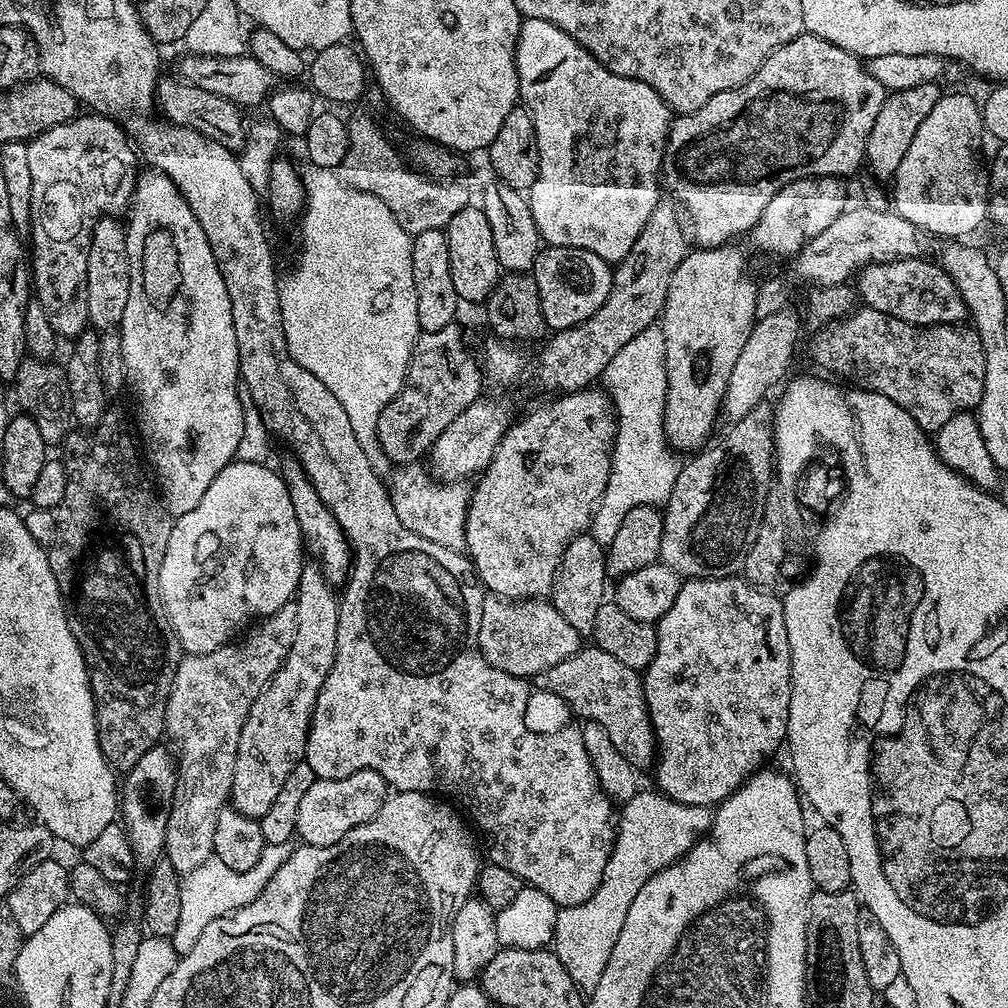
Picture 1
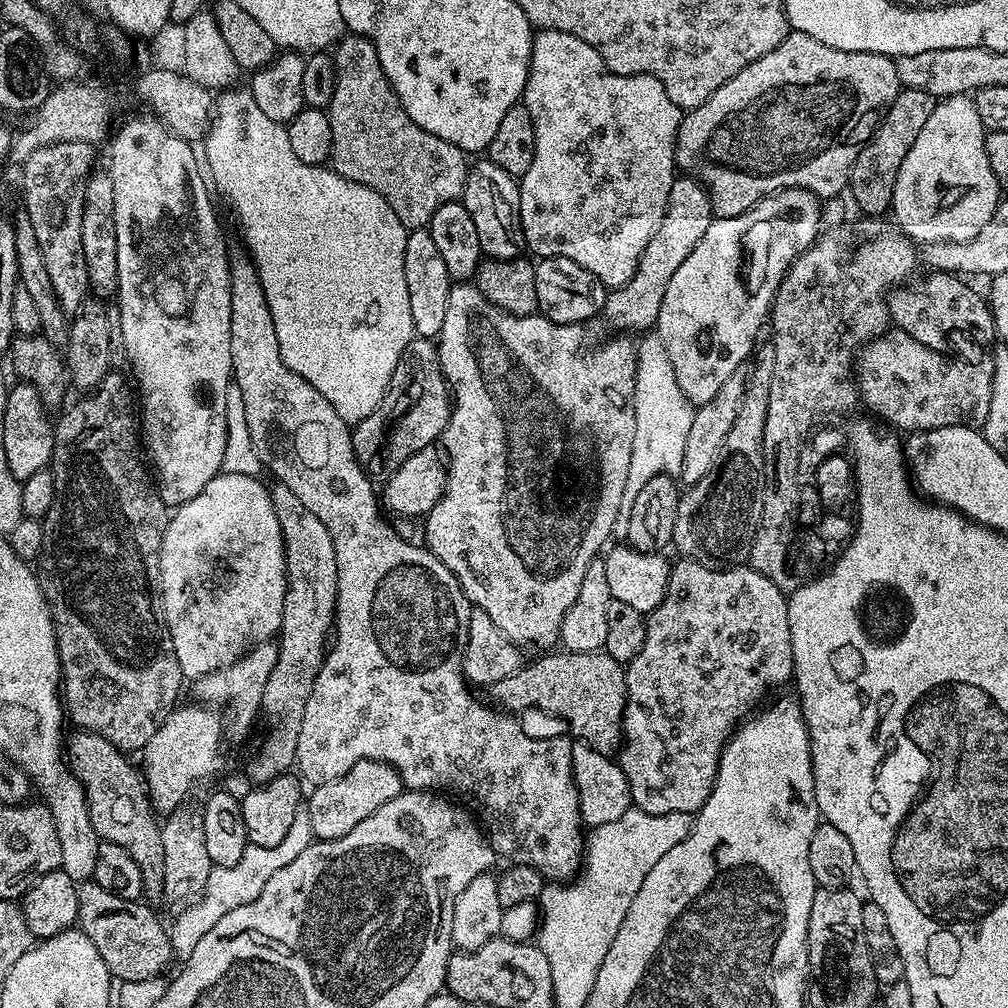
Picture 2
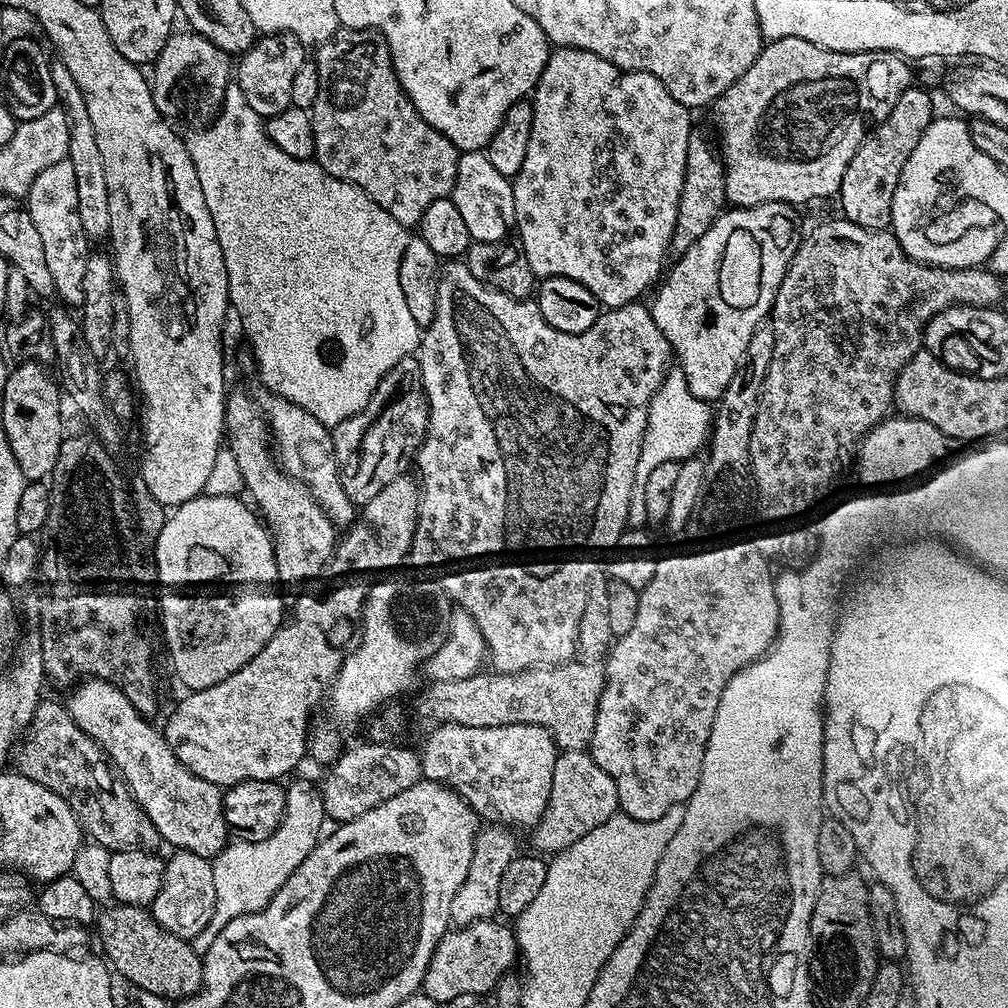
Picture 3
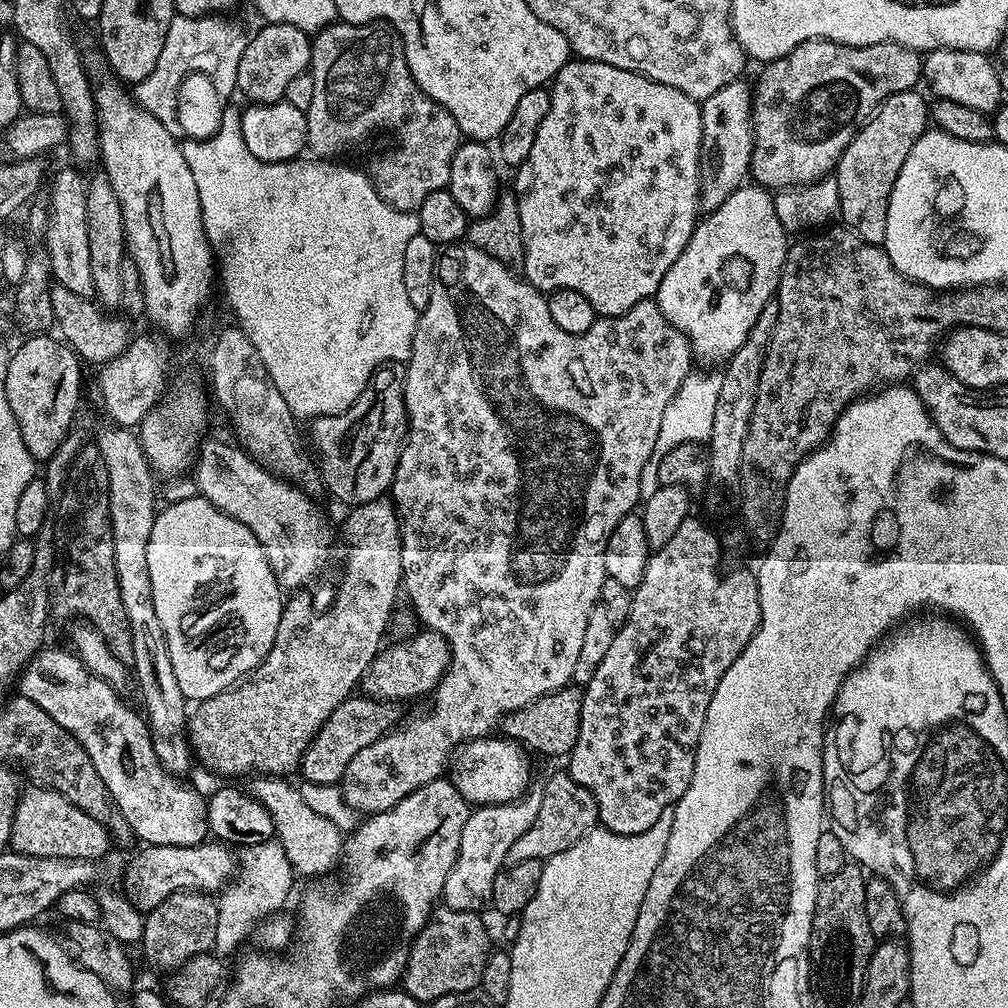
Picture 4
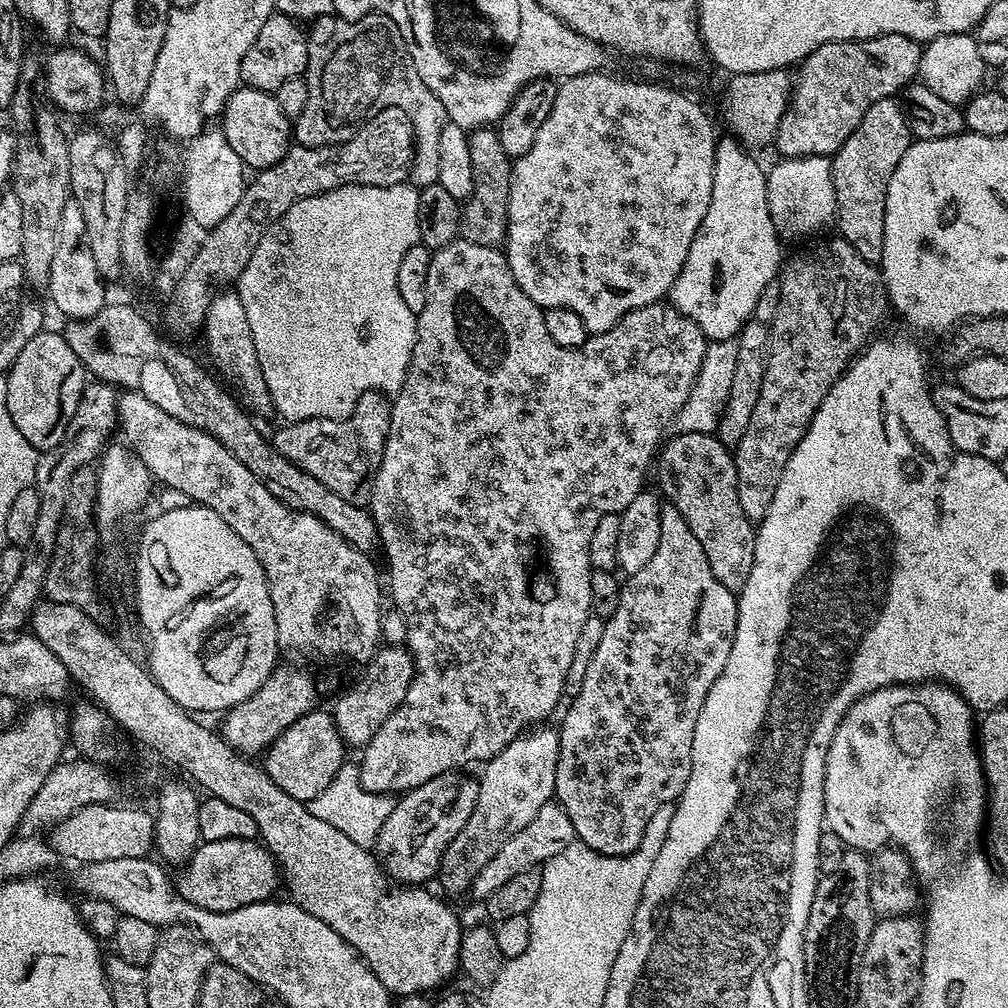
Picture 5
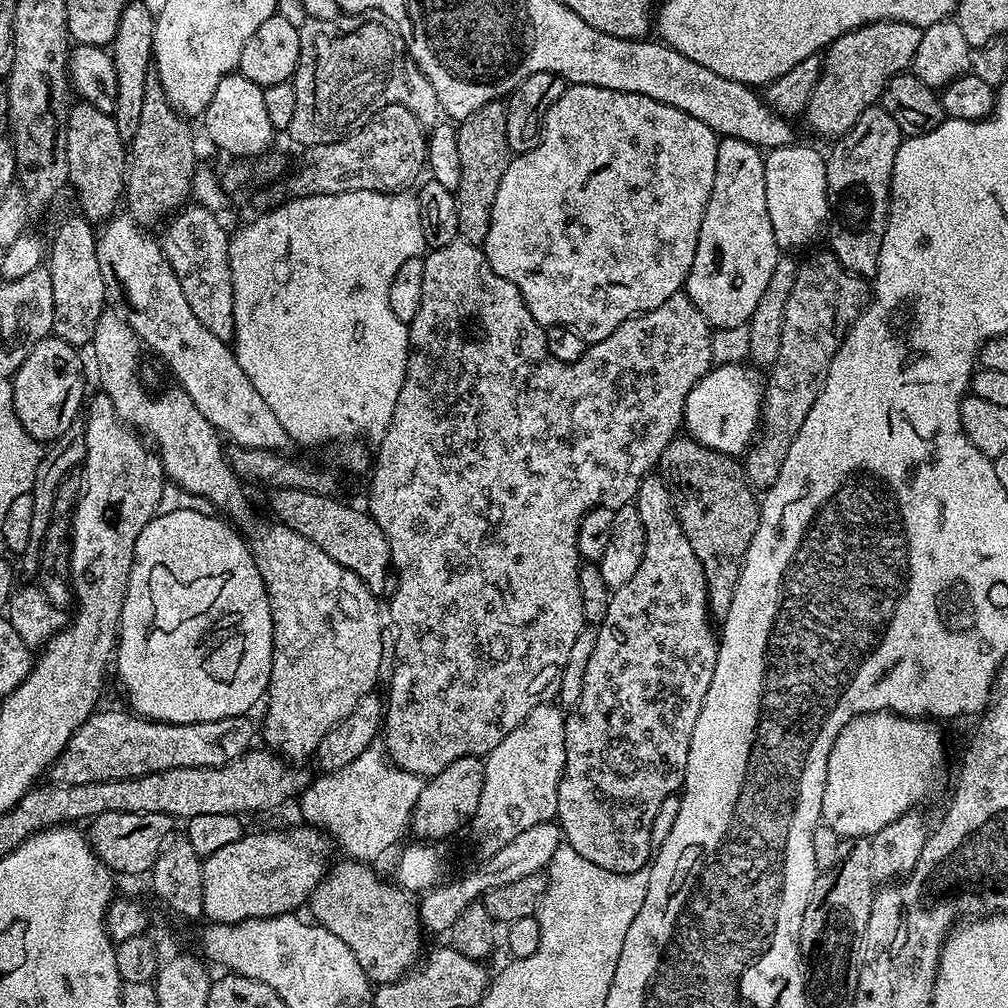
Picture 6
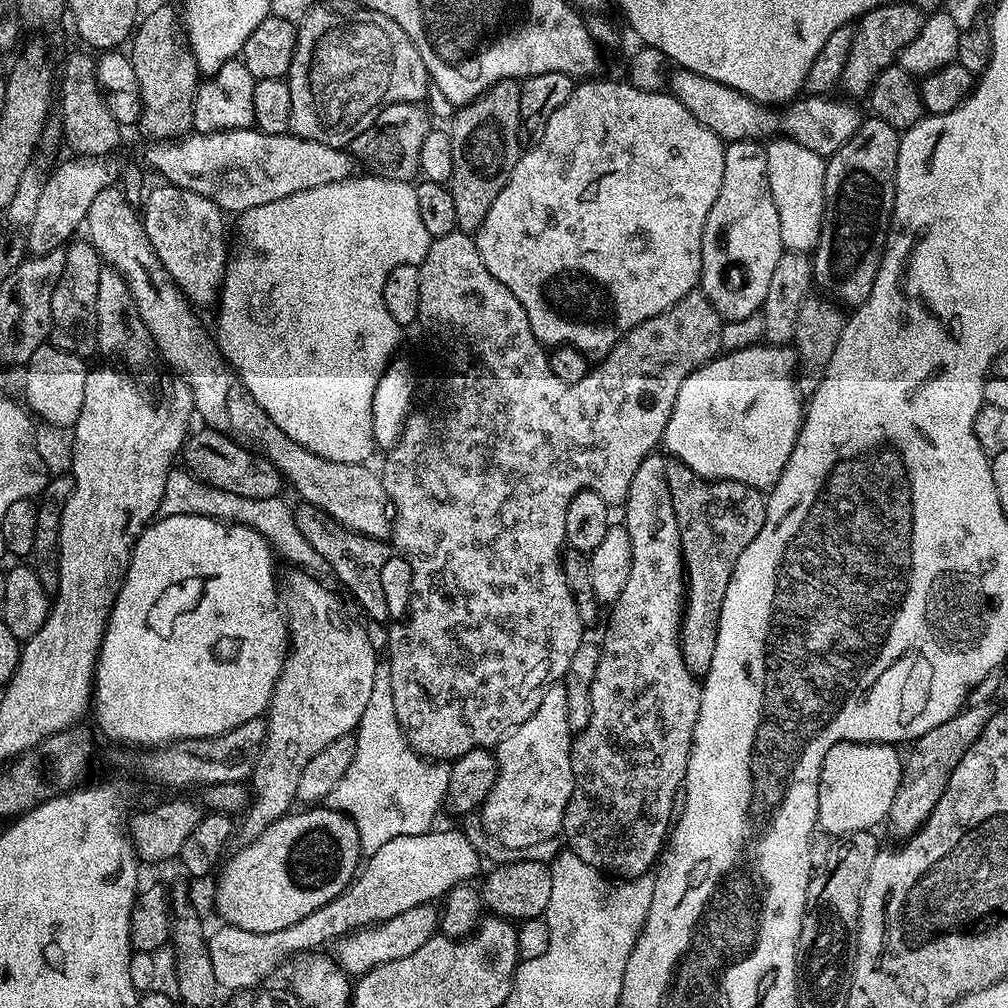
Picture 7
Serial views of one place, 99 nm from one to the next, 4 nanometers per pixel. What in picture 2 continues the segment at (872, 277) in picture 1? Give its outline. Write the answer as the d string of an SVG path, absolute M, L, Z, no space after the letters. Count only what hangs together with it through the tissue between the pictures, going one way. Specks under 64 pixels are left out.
M932 272L925 280L918 280L889 291L886 299L891 323L910 334L910 338L918 338L922 346L930 346L930 350L946 352L961 360L983 361L986 350L997 339L989 301L985 297L983 300L967 279L951 272Z

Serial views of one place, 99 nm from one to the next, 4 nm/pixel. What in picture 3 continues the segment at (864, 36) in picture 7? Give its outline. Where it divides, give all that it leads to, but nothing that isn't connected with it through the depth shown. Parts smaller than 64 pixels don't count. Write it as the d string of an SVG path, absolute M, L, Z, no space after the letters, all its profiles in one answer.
M778 38L765 43L761 48L758 58L754 58L754 66L716 99L711 109L712 120L716 123L716 132L720 135L718 140L718 152L724 162L724 177L726 178L727 203L738 208L749 208L755 204L769 204L776 200L780 204L795 206L795 204L808 204L811 200L828 200L835 197L840 190L840 183L846 174L846 166L850 166L850 158L858 154L868 138L868 133L876 127L884 118L884 113L894 106L894 98L906 86L906 73L904 60L893 52L843 52L842 50L830 50L826 46L818 46L814 42L806 42L806 38Z

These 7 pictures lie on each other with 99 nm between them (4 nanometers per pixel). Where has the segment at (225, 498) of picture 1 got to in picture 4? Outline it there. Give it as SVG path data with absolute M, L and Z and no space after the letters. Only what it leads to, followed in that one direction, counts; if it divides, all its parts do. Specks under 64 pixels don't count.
M192 494L189 500L180 500L157 515L154 530L150 530L146 566L150 570L154 610L158 610L158 622L166 630L170 662L184 699L209 700L251 676L266 658L274 634L278 634L278 622L285 606L282 596L280 600L282 589L270 570L270 562L266 562L258 538L242 522L230 518L203 496Z

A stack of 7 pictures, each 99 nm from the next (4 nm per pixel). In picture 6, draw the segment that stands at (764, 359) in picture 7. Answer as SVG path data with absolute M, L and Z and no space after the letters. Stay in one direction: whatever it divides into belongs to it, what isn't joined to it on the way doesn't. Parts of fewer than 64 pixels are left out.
M747 363L713 367L686 398L683 427L686 432L688 428L687 435L724 456L743 457L756 439L764 403L764 384L756 375L757 369Z

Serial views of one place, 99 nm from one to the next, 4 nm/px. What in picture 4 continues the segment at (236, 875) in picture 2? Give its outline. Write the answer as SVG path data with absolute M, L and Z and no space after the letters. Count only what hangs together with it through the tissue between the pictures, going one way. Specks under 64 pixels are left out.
M275 839L266 841L264 844L250 844L243 849L244 853L238 856L238 875L229 883L223 892L219 893L218 903L218 934L216 935L215 955L221 958L228 958L228 955L243 942L244 938L249 937L250 931L255 929L260 921L279 913L280 908L288 900L288 895L292 892L292 880L294 873L290 862L286 858L286 850Z

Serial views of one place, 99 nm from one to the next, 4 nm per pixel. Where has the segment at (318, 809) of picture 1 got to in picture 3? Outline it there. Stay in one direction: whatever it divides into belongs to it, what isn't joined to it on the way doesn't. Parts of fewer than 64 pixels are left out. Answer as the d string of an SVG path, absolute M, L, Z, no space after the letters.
M367 746L368 748L356 748L353 752L341 751L336 763L327 769L328 777L322 787L322 799L324 802L324 815L329 821L343 822L362 818L368 810L374 810L376 806L382 806L384 802L402 794L404 790L410 790L422 779L420 770L420 757L408 748L392 748L396 746Z

